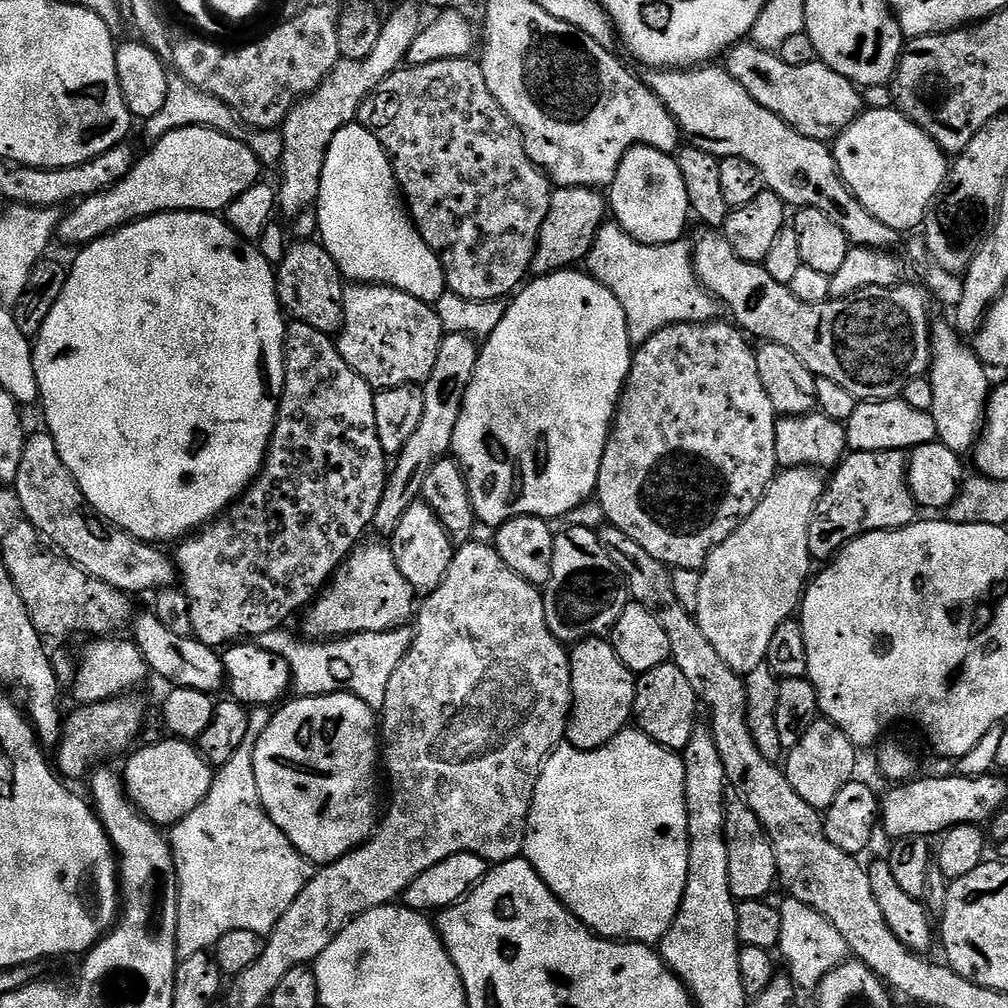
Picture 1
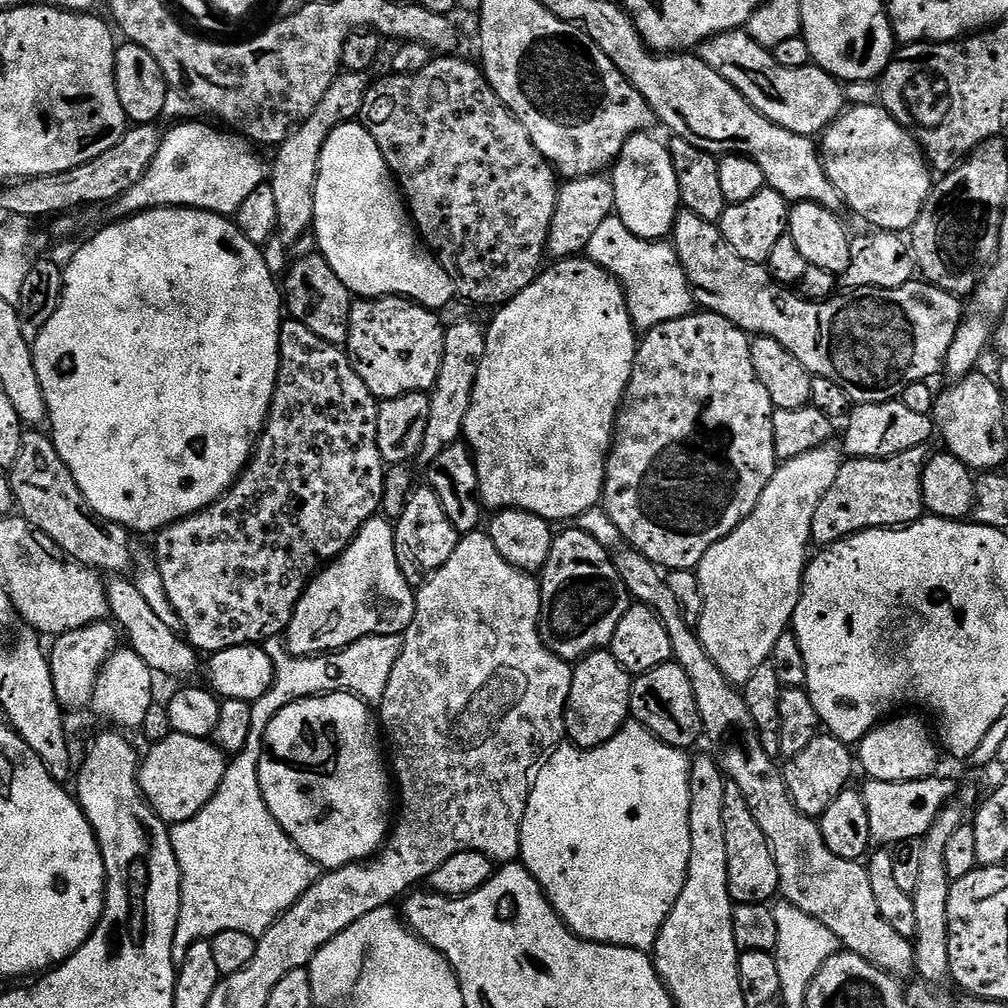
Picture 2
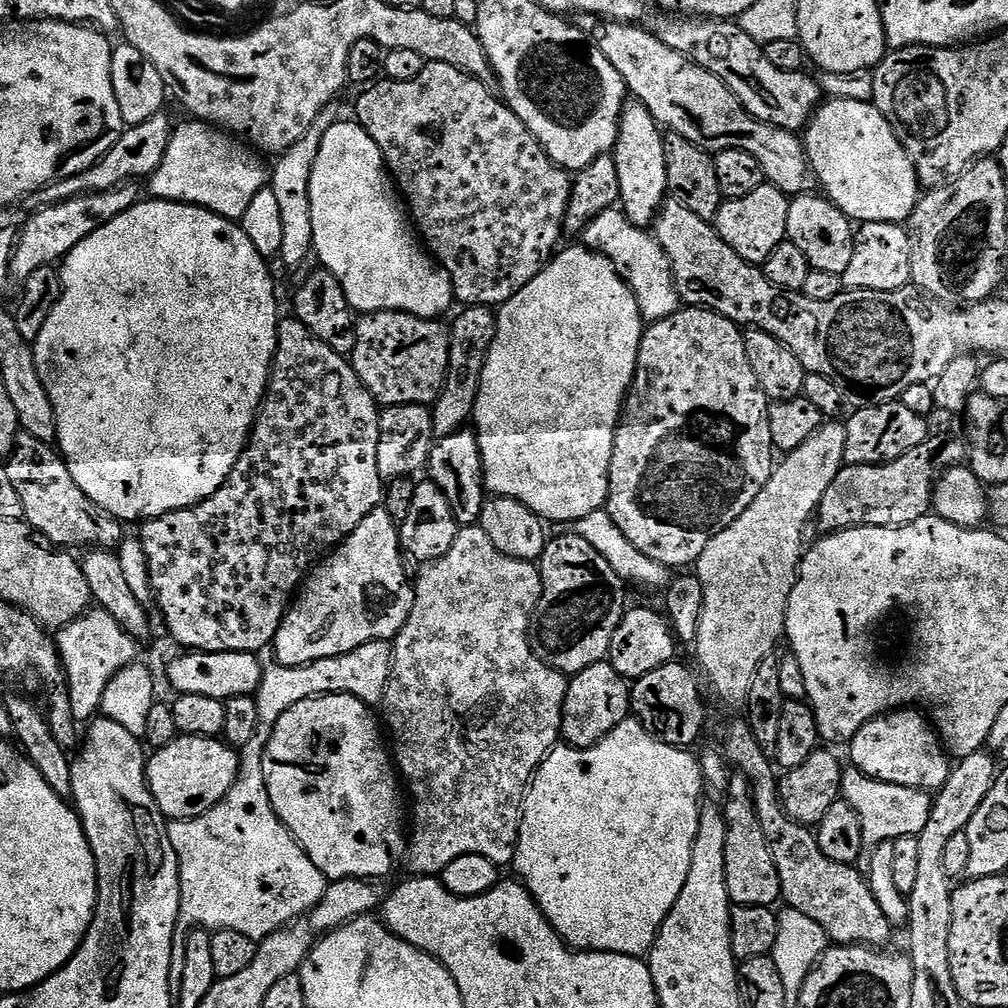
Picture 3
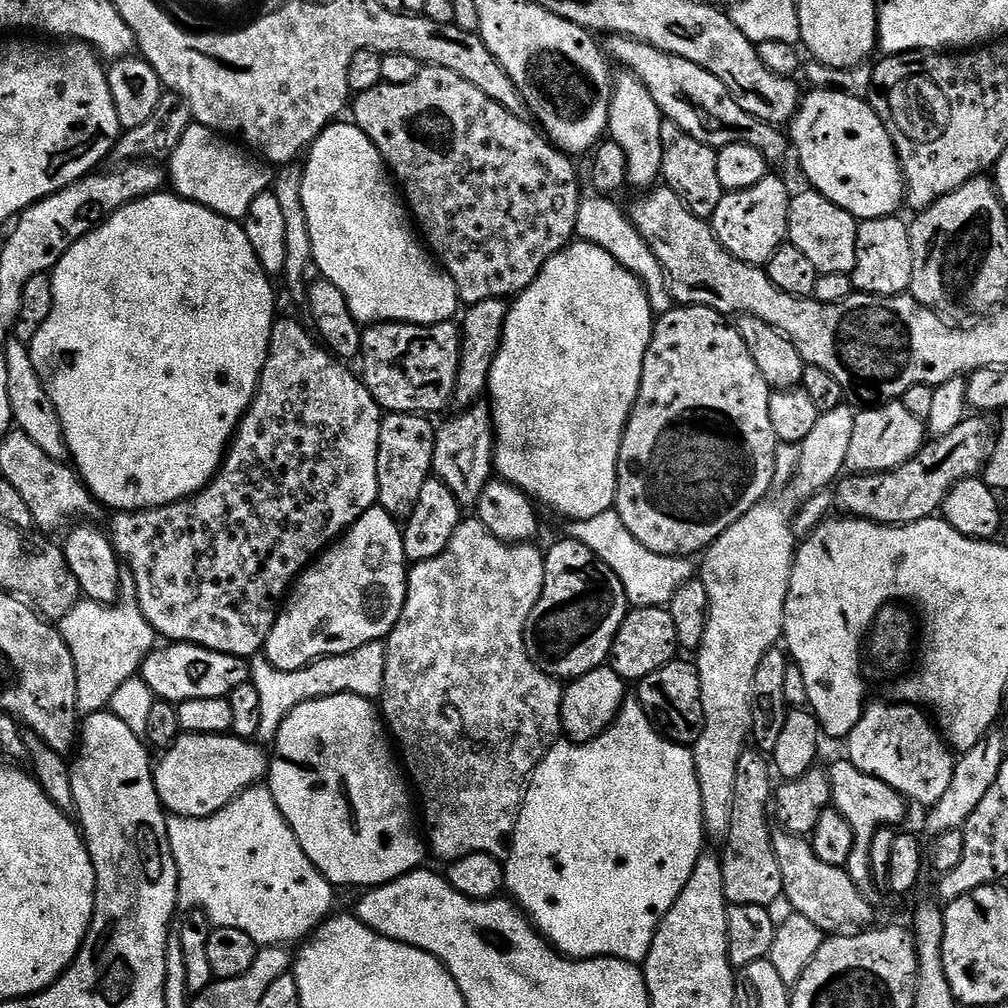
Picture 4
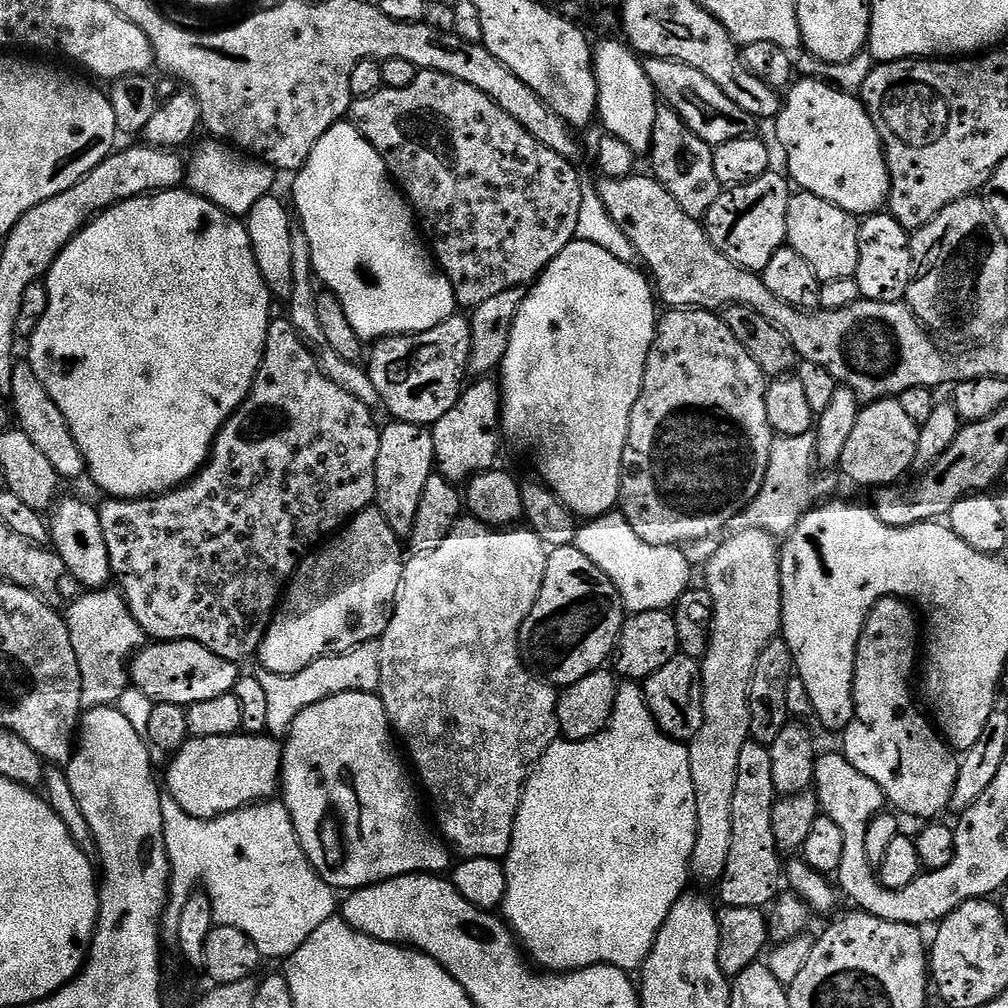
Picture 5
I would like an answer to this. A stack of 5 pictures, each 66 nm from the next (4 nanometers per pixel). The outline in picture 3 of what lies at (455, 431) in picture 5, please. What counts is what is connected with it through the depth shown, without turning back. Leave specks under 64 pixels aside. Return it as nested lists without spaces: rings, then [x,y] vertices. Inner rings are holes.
[[[461,430],[439,437],[433,443],[432,452],[428,456],[426,476],[436,483],[438,490],[442,490],[442,494],[446,494],[446,502],[450,502],[450,510],[461,526],[479,525],[482,506],[486,499],[486,489],[482,454],[475,431]]]

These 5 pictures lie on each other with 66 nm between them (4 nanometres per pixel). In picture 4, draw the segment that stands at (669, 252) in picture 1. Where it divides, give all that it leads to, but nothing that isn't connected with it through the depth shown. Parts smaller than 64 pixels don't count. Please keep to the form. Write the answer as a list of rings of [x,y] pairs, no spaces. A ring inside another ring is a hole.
[[[604,194],[591,195],[585,195],[581,199],[578,218],[576,219],[575,239],[606,250],[621,266],[626,270],[630,270],[630,274],[637,276],[646,290],[653,313],[663,314],[670,311],[674,307],[674,301],[672,295],[668,293],[668,283],[658,258],[652,252],[652,245],[646,243],[638,234],[638,230],[632,225],[631,219],[626,215],[625,209],[623,212],[612,201],[615,199],[609,198]]]

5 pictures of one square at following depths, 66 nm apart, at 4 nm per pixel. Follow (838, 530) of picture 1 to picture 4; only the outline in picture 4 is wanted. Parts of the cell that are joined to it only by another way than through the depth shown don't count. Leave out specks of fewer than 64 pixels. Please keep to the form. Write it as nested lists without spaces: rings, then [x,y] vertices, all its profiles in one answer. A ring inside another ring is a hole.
[[[965,420],[950,434],[932,438],[920,449],[920,453],[910,462],[898,466],[889,472],[865,472],[863,474],[848,474],[835,485],[834,504],[837,509],[841,508],[843,515],[858,520],[870,520],[873,524],[887,524],[899,526],[901,524],[913,524],[923,520],[931,520],[943,509],[944,499],[948,492],[958,482],[969,478],[976,478],[983,473],[990,459],[990,444],[988,448],[988,428],[980,420]]]

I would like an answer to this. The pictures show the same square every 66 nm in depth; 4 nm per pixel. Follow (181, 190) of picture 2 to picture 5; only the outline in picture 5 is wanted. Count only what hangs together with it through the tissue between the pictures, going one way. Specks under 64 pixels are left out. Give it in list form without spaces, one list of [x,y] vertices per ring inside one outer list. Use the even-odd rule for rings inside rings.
[[[204,138],[200,145],[197,143],[191,149],[192,157],[189,155],[186,160],[186,184],[191,191],[197,192],[202,198],[214,202],[223,212],[228,212],[237,218],[247,217],[249,210],[258,202],[258,198],[269,195],[276,184],[277,169],[265,164],[263,160],[256,159],[255,156],[247,155],[227,143],[215,138]]]

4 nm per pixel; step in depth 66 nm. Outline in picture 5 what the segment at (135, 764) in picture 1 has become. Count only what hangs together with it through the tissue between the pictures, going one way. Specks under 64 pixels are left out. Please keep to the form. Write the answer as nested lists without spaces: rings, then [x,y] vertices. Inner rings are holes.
[[[267,734],[190,738],[171,757],[166,792],[193,821],[213,820],[248,804],[273,799],[280,786],[282,756],[281,741]]]

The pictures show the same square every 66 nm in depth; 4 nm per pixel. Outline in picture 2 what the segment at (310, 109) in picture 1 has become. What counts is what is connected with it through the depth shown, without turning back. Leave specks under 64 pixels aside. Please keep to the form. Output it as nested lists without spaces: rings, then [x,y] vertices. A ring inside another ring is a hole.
[[[345,71],[337,76],[330,86],[330,90],[326,90],[326,94],[322,94],[322,102],[318,102],[318,106],[314,106],[314,112],[310,114],[310,118],[306,118],[301,122],[296,127],[296,131],[287,136],[275,149],[276,161],[273,164],[271,161],[270,164],[270,183],[274,190],[274,203],[276,209],[278,209],[276,231],[286,245],[295,246],[307,232],[309,235],[310,229],[313,227],[314,194],[316,193],[316,183],[318,182],[318,166],[322,158],[322,146],[326,146],[326,138],[330,138],[330,134],[338,126],[355,121],[359,117],[364,94],[370,87],[369,81],[366,82],[364,79],[365,77],[361,73],[350,71]]]

